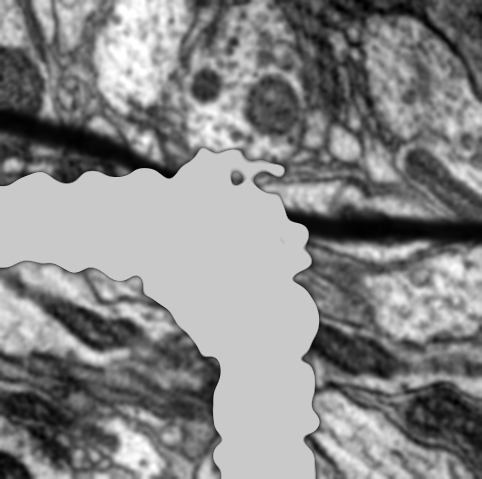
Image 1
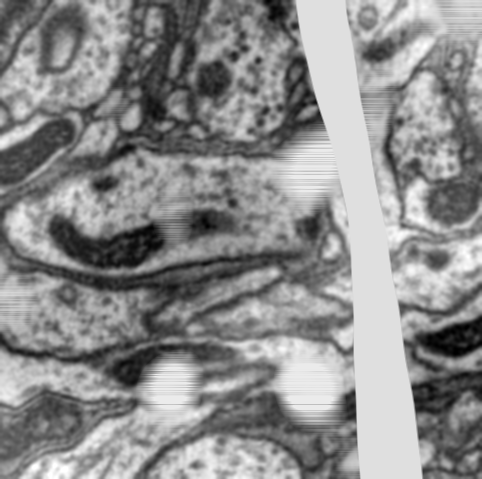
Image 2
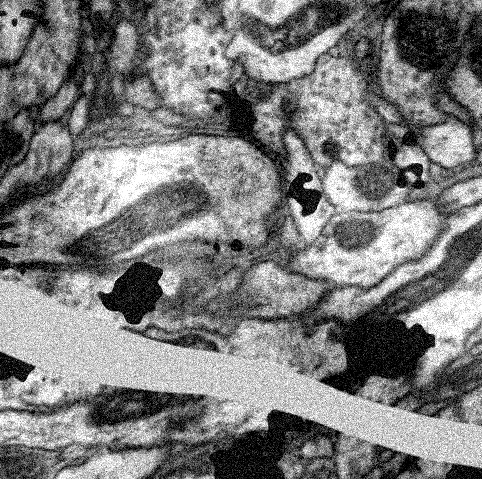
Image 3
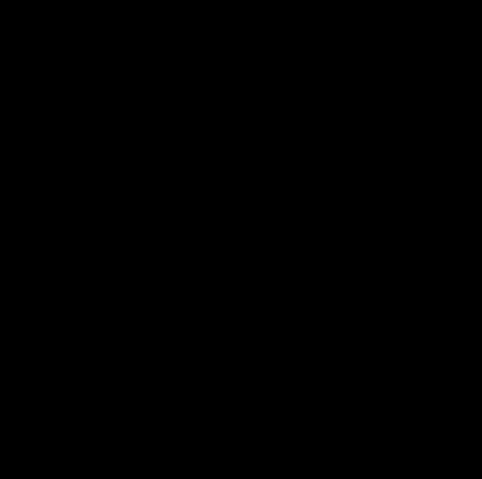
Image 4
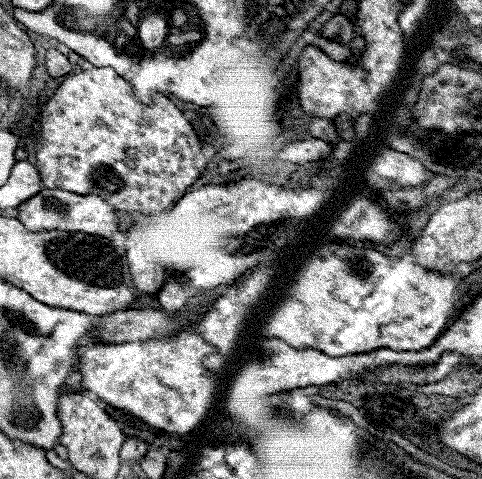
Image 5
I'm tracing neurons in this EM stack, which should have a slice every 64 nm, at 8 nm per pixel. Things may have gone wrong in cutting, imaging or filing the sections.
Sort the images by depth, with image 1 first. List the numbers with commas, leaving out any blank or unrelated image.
1, 2, 3, 5

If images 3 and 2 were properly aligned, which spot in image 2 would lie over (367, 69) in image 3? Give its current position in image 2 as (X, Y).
(462, 83)

